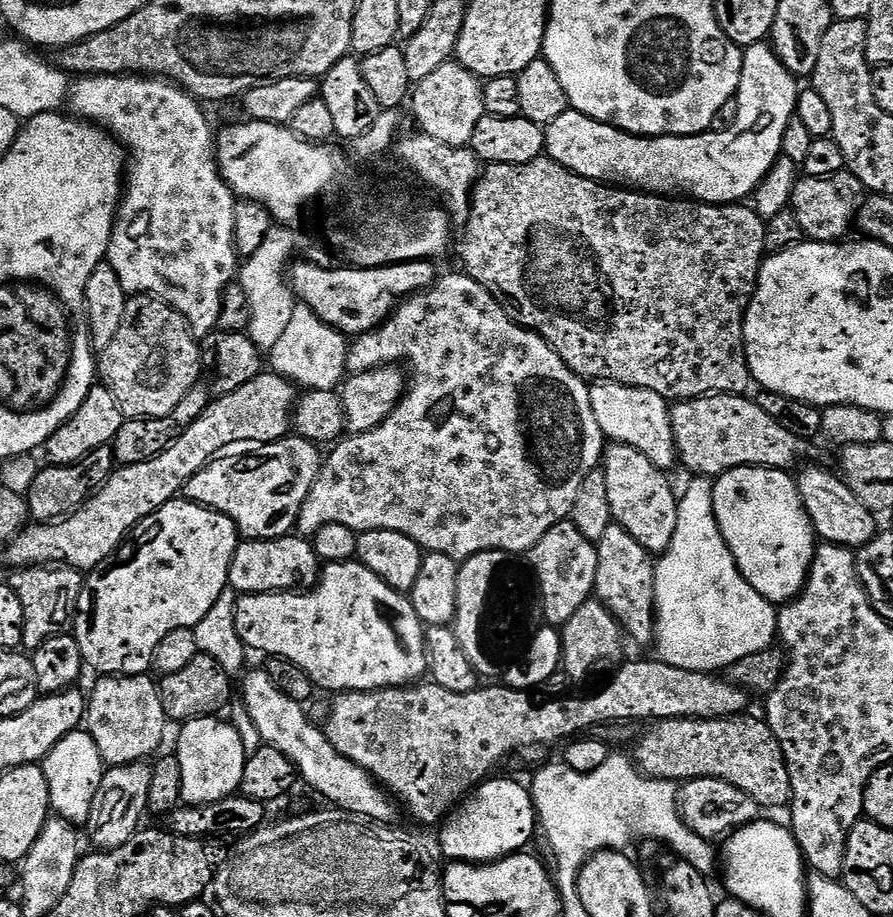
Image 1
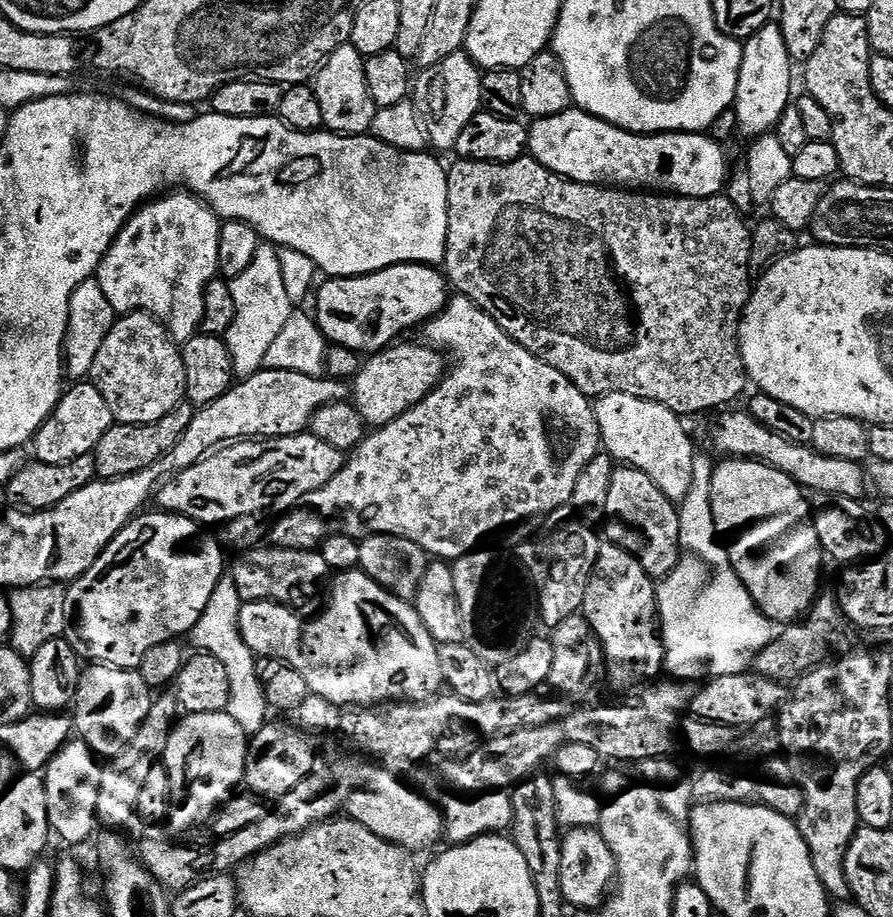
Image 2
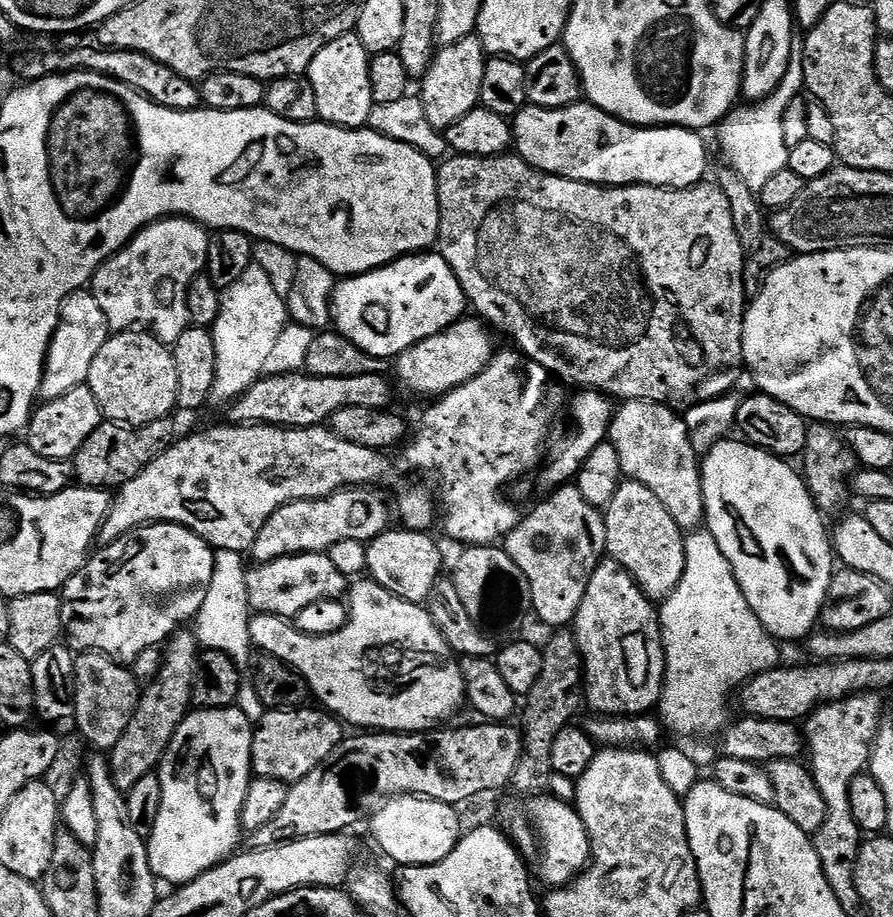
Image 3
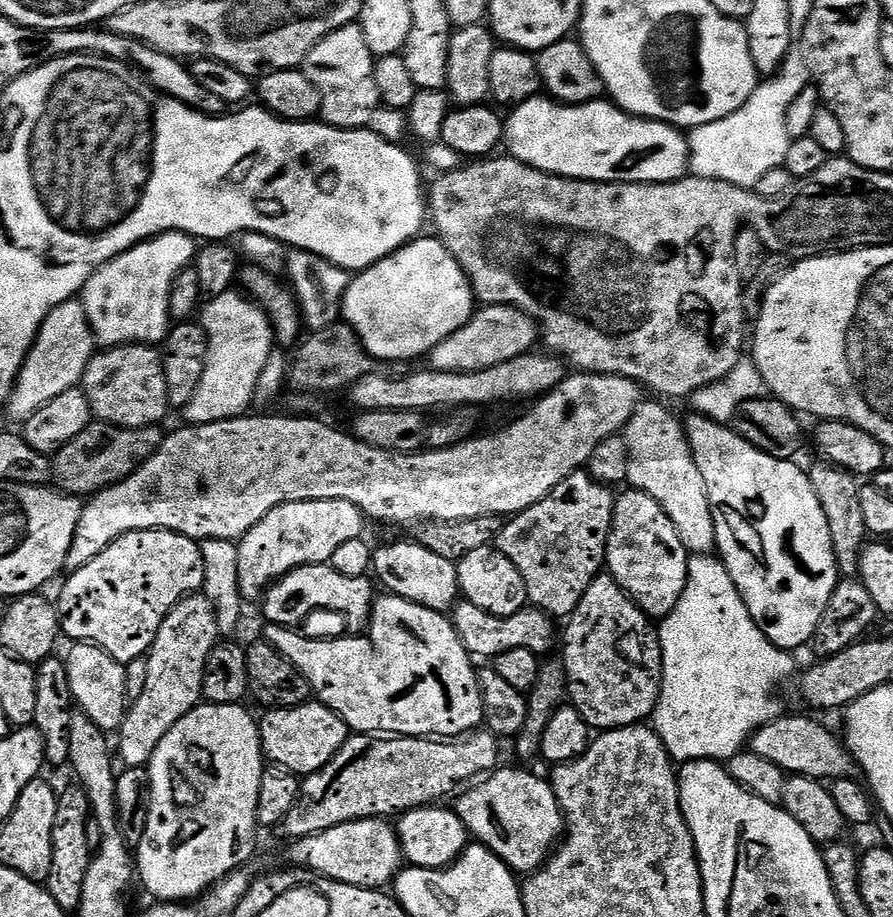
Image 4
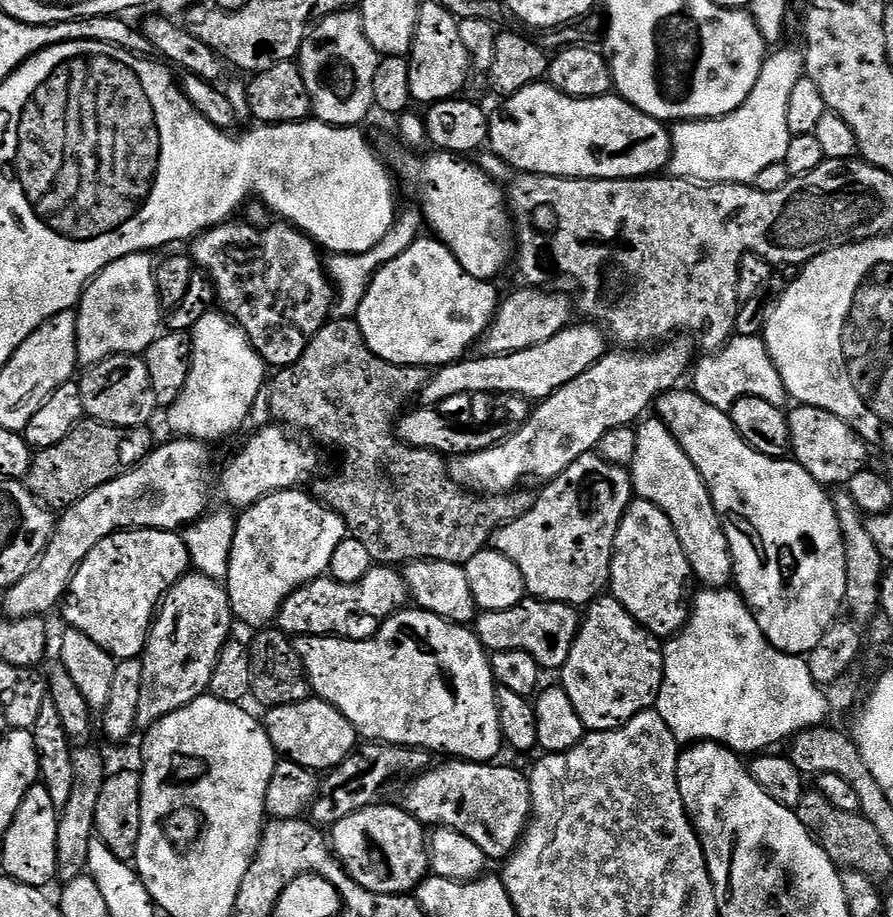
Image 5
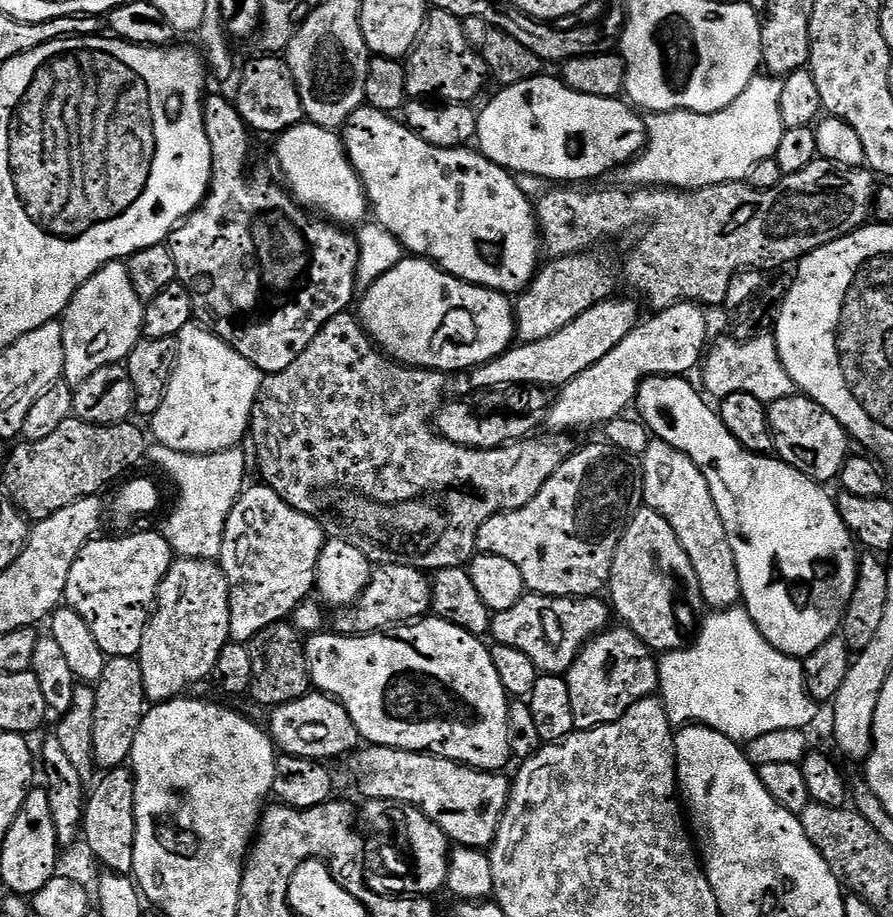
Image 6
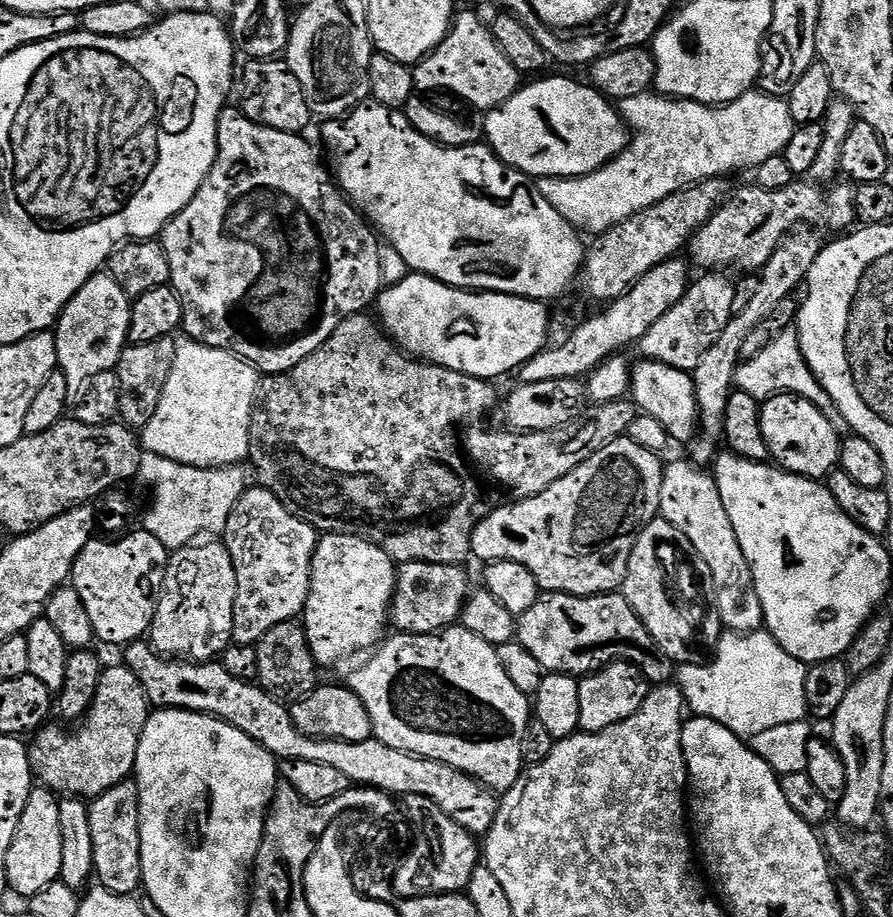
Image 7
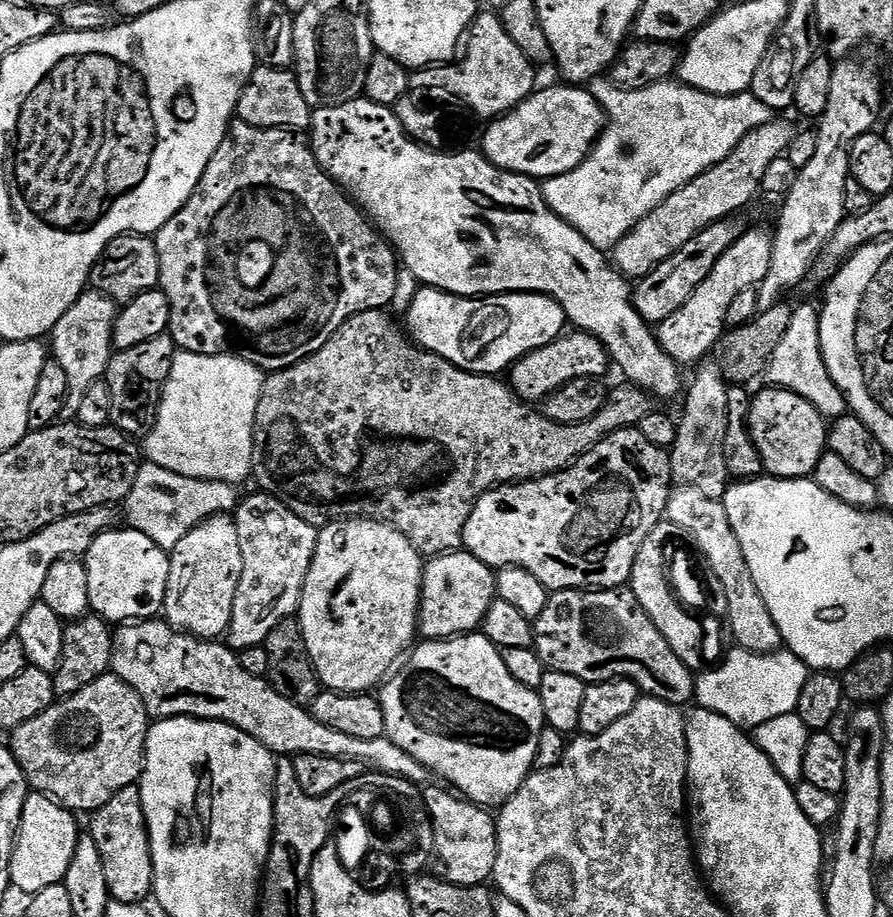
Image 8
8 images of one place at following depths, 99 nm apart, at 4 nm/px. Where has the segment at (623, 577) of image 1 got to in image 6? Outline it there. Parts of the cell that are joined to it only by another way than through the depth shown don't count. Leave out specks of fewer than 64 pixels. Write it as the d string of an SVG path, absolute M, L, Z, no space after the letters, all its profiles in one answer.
M609 627L592 637L566 673L577 729L618 722L639 700L649 699L660 687L660 665L652 649L628 627L619 627Z

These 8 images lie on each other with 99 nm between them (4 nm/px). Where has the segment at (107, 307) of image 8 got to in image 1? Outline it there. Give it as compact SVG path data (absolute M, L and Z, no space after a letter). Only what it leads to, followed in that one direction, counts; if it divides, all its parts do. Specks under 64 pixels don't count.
M125 74L123 76L81 76L71 81L66 108L73 117L99 126L111 134L122 145L126 153L126 183L122 188L122 199L116 210L116 219L112 225L112 235L106 241L106 264L112 268L129 297L149 295L163 302L173 313L181 312L188 320L196 320L203 314L204 308L215 309L221 303L222 293L233 283L238 268L238 253L232 243L234 240L233 205L228 186L220 178L218 165L214 159L214 131L208 125L204 112L196 97L189 96L183 88L176 87L171 80L153 78L143 74Z

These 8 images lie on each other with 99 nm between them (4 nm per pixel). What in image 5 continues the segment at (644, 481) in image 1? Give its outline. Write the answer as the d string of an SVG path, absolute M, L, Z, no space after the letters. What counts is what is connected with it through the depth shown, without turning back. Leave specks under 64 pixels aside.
M639 498L633 499L632 505L626 510L622 522L618 526L618 534L612 551L611 595L616 597L622 606L640 626L651 636L671 638L684 631L690 619L690 592L688 587L694 584L692 567L682 550L682 542L678 542L678 534L674 534L674 526L658 506Z

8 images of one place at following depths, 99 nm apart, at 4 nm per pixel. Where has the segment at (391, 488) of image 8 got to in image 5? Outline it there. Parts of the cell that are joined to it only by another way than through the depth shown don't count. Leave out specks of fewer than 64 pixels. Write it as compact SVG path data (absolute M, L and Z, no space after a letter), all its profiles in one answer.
M329 319L328 323L322 325L318 330L318 334L314 334L314 338L306 346L302 358L298 358L298 362L294 362L290 366L279 369L273 376L276 376L273 380L271 377L270 380L273 417L281 425L292 430L299 430L301 433L315 438L321 445L323 445L322 443L333 444L334 447L341 448L348 455L348 465L345 466L344 473L341 476L332 476L329 480L317 479L315 481L315 484L317 484L314 496L320 503L325 504L326 507L337 512L344 519L345 529L350 533L351 539L362 542L362 546L366 546L370 558L377 565L403 566L412 564L416 560L437 560L438 562L450 562L451 564L463 566L468 563L470 558L474 558L474 554L483 552L489 547L491 538L498 529L510 522L514 522L516 518L532 509L533 493L524 492L525 490L513 490L507 494L477 494L450 478L449 465L446 463L445 457L441 456L439 452L432 452L428 448L414 448L411 444L404 443L396 435L394 425L401 419L405 409L409 407L407 404L411 400L415 401L419 397L420 391L428 385L430 379L429 369L414 364L391 364L382 358L378 358L378 354L374 354L374 350L370 350L370 346L366 346L366 338L362 334L362 330L357 326L355 319Z

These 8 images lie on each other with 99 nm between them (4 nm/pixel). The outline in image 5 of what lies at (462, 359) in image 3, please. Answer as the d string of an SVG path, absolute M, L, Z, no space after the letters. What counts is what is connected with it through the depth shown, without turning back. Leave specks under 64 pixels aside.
M523 286L517 292L499 301L496 317L484 331L478 341L478 348L483 355L501 356L514 354L518 350L530 350L530 346L538 346L542 342L550 342L554 334L573 323L574 304L564 296L547 296L540 286Z

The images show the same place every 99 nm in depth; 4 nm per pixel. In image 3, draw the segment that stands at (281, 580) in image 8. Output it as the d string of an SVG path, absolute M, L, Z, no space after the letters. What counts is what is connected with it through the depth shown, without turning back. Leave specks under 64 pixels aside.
M371 487L345 488L333 494L323 496L321 500L296 500L293 504L282 506L258 530L258 538L254 538L254 546L250 549L251 559L258 564L269 564L278 558L286 558L303 552L327 552L338 542L347 540L363 540L365 542L374 539L378 534L389 531L388 504Z

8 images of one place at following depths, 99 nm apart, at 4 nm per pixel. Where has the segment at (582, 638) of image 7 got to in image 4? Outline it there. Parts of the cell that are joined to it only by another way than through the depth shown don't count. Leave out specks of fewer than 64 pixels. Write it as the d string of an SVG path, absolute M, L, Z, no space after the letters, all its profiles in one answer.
M461 599L451 613L450 619L466 650L476 658L494 658L498 654L506 654L506 650L530 650L544 658L551 653L548 651L558 644L557 621L547 612L531 606L525 606L509 616L492 616L486 610L474 606L469 600Z

